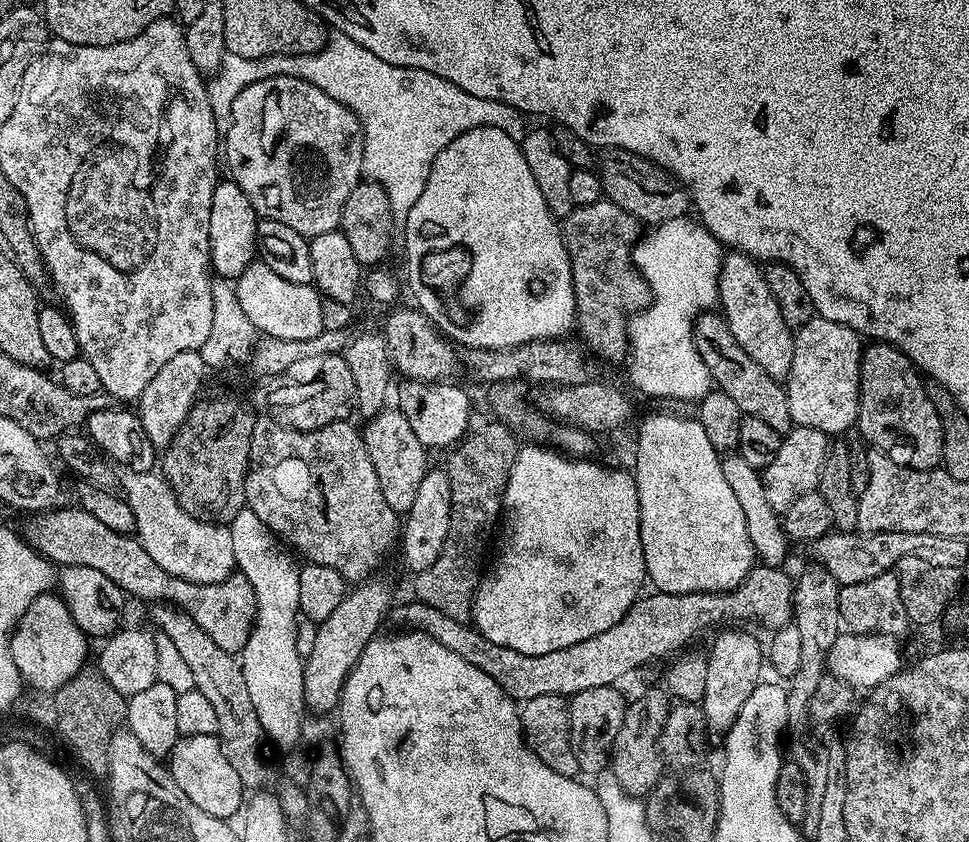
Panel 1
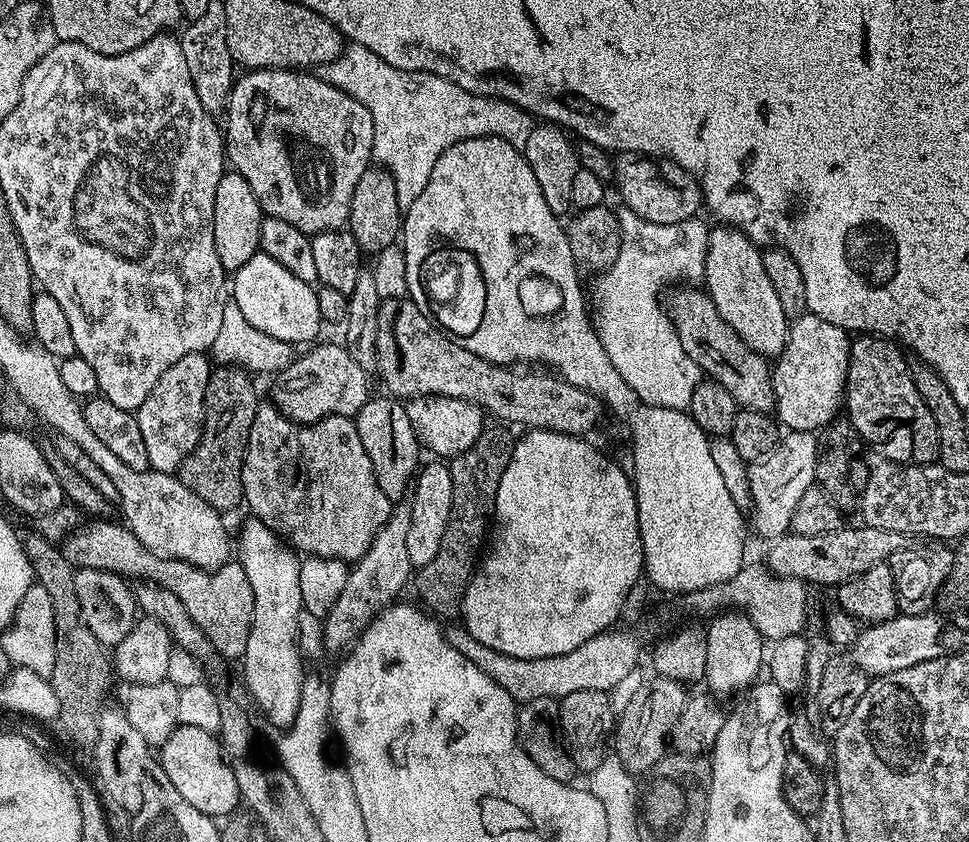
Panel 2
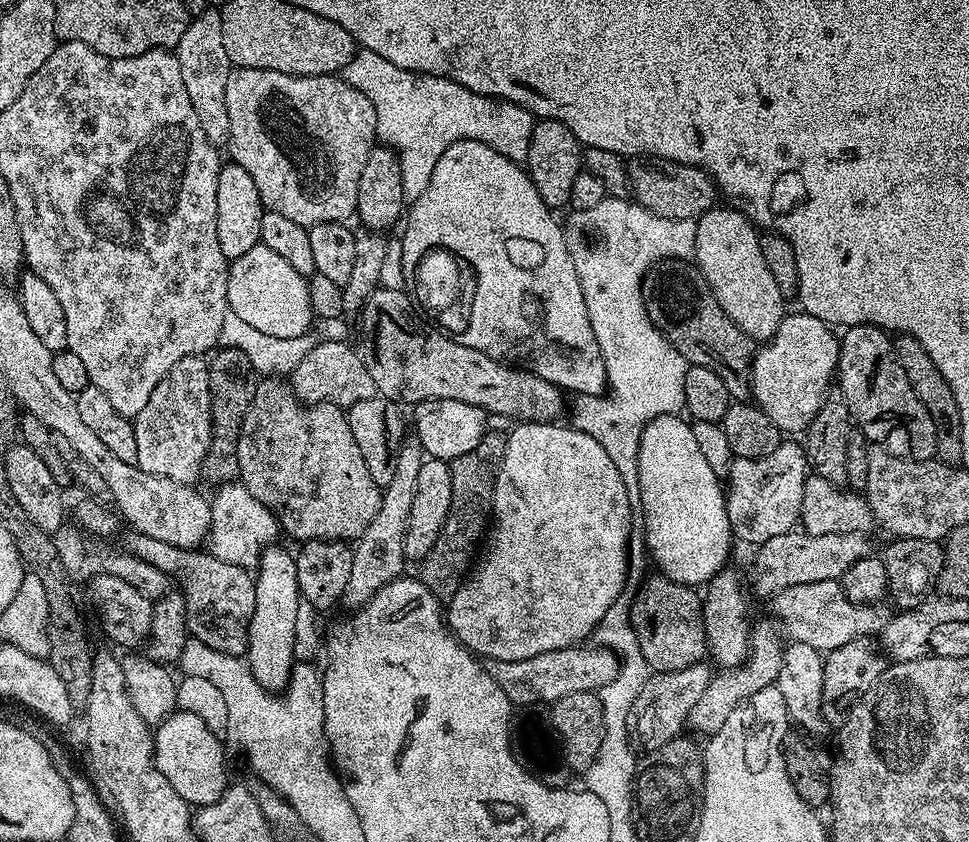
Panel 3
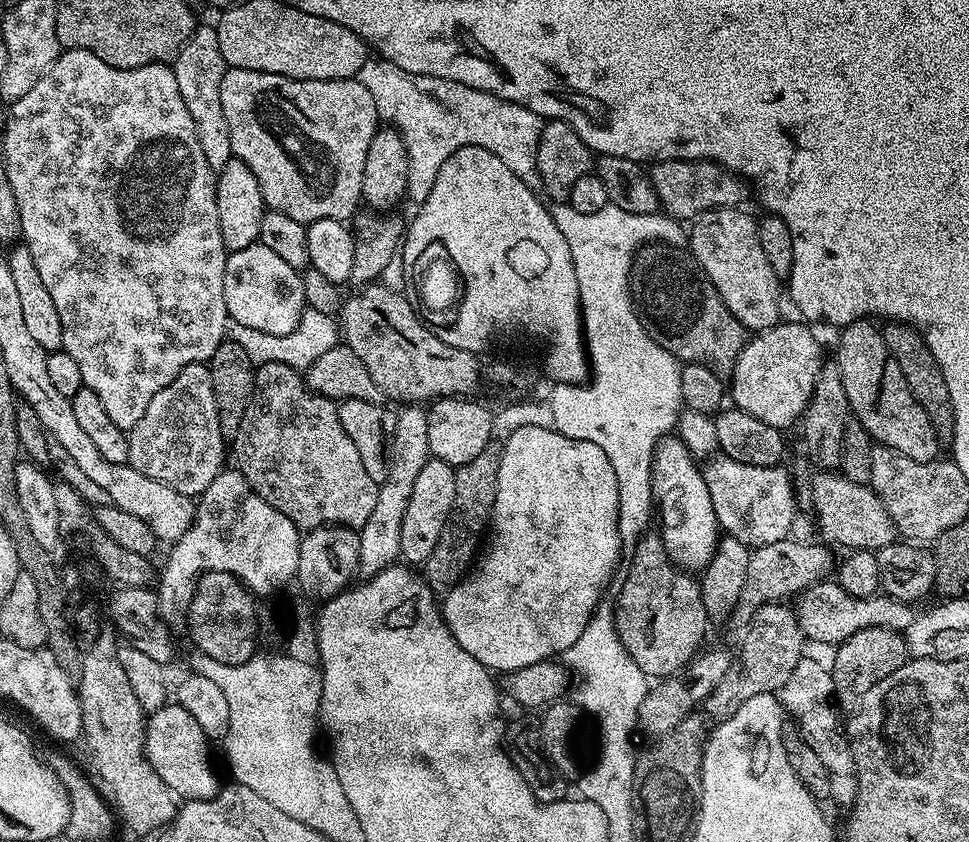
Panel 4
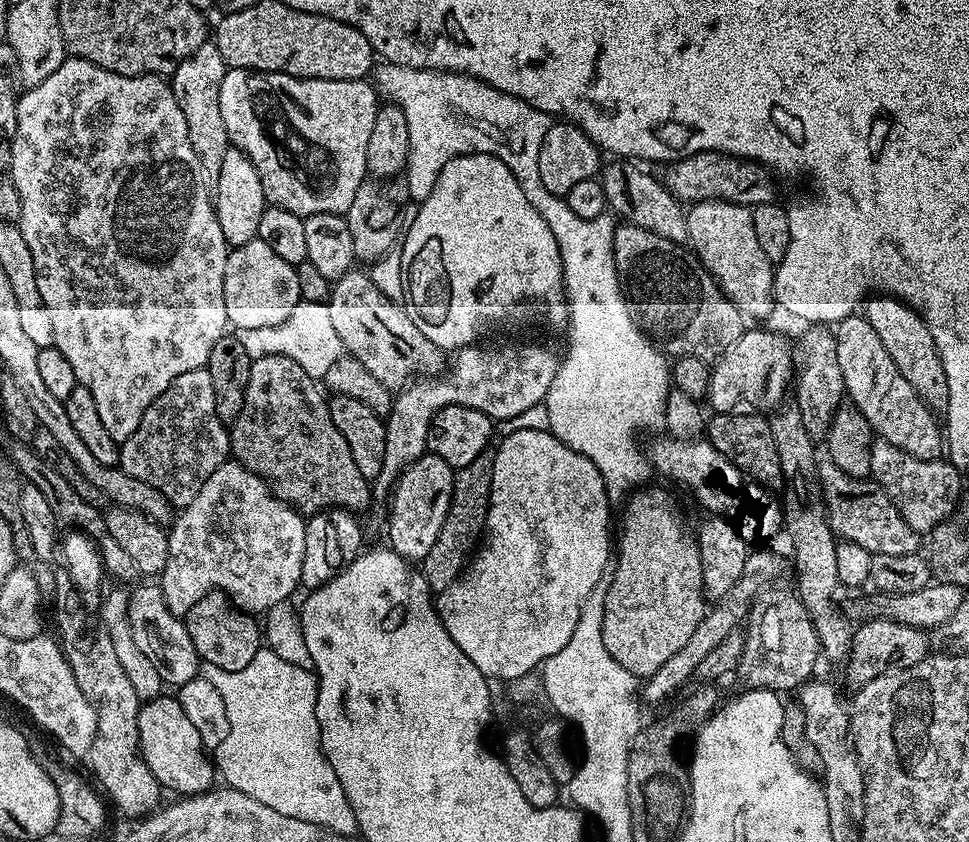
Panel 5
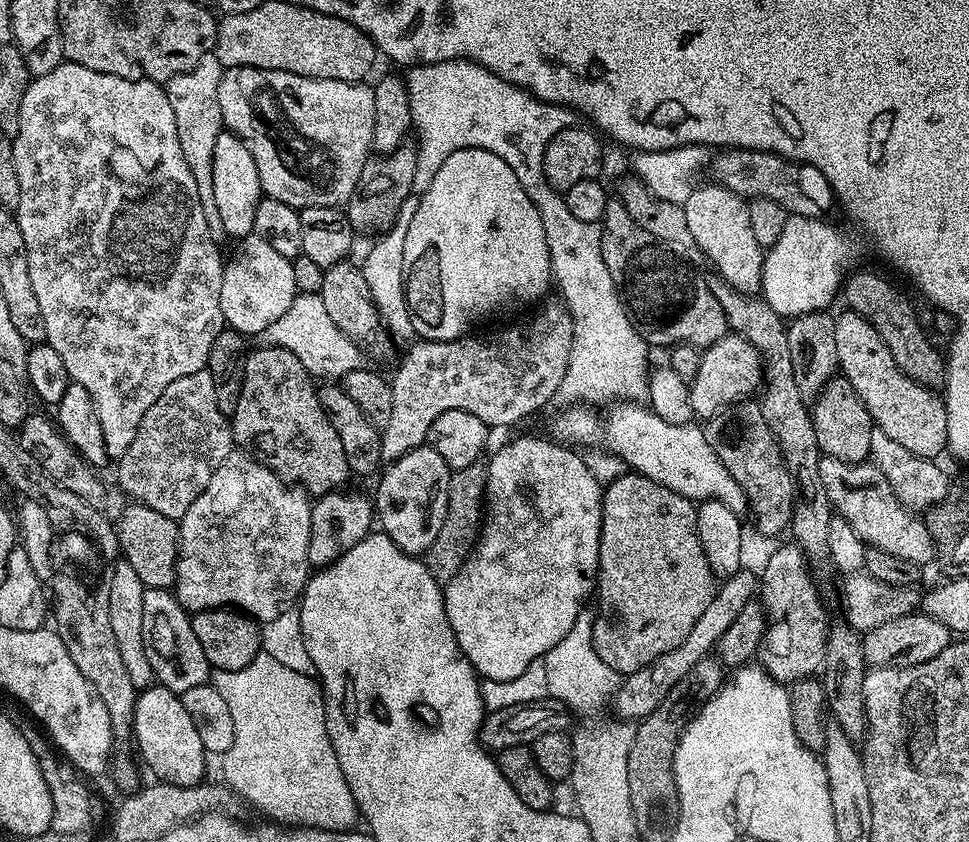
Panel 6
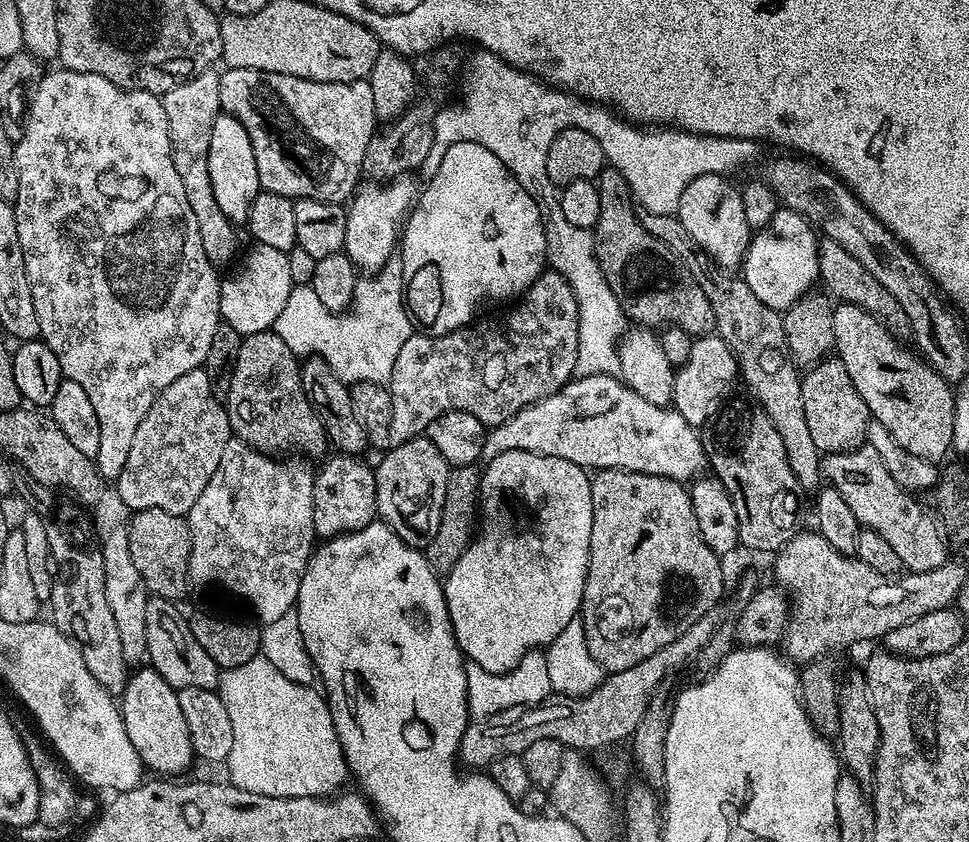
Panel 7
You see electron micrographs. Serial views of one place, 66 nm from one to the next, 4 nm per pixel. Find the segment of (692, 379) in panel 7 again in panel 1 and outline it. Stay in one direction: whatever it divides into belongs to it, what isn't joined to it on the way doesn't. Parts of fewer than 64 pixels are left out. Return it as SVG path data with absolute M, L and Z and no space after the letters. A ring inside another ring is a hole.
M813 315L810 322L806 322L806 326L795 329L796 341L794 342L794 362L790 362L790 370L786 377L786 387L784 393L790 404L790 418L793 425L801 428L813 428L814 430L822 430L829 438L836 438L839 432L844 432L847 428L850 430L856 428L856 419L858 418L858 410L860 409L860 354L862 351L862 338L854 330L850 330L850 326L842 326L842 322L830 322L830 318L822 318Z

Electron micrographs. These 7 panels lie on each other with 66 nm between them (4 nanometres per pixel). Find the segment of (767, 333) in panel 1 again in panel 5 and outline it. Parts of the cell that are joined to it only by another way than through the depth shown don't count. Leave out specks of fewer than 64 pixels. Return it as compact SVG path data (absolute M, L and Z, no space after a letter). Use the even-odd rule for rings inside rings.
M703 200L691 205L687 209L688 238L691 251L695 252L696 259L703 264L704 269L716 280L716 285L724 292L724 297L741 312L744 317L752 322L764 322L771 314L776 303L776 274L774 262L766 258L762 245L758 242L758 233L754 230L752 208L742 204L731 204L725 200Z

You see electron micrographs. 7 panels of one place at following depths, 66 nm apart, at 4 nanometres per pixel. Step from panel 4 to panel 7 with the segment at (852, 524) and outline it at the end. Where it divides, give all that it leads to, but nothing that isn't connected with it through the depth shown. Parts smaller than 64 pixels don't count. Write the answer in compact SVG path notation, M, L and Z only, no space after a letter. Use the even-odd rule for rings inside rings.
M856 448L853 452L830 452L822 460L822 476L842 494L846 506L854 510L861 526L874 530L894 546L908 572L928 572L942 566L946 559L946 540L937 521L919 504L913 493L905 492L890 478L886 462L878 458L878 450Z

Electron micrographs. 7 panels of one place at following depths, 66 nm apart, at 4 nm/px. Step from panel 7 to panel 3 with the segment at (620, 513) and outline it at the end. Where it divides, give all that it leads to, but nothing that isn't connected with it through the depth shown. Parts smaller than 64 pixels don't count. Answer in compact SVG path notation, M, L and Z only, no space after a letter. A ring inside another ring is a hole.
M663 574L649 575L639 587L639 595L631 601L630 613L633 630L642 656L652 672L669 672L670 670L686 670L686 666L694 666L705 659L708 643L704 633L704 615L700 609L701 597L696 596L687 584L679 584Z

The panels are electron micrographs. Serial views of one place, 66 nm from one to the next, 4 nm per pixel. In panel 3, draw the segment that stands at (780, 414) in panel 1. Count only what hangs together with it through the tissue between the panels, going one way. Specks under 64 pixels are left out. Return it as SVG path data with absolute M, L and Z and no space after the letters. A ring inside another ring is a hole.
M675 259L652 265L644 277L642 295L652 325L663 332L672 348L678 350L689 365L708 367L718 374L733 401L749 399L752 357L758 351L757 345L729 318L726 310L718 306L718 298L714 298L695 263Z

